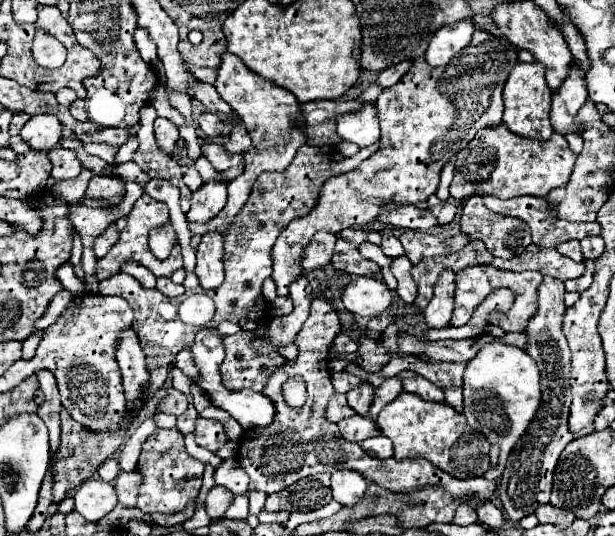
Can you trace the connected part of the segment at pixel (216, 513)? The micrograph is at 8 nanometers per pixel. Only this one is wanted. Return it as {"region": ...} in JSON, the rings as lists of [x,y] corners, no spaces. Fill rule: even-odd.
{"region":[[[212,487],[212,491],[206,497],[206,513],[210,519],[220,519],[230,503],[234,501],[234,495],[226,487]]]}

